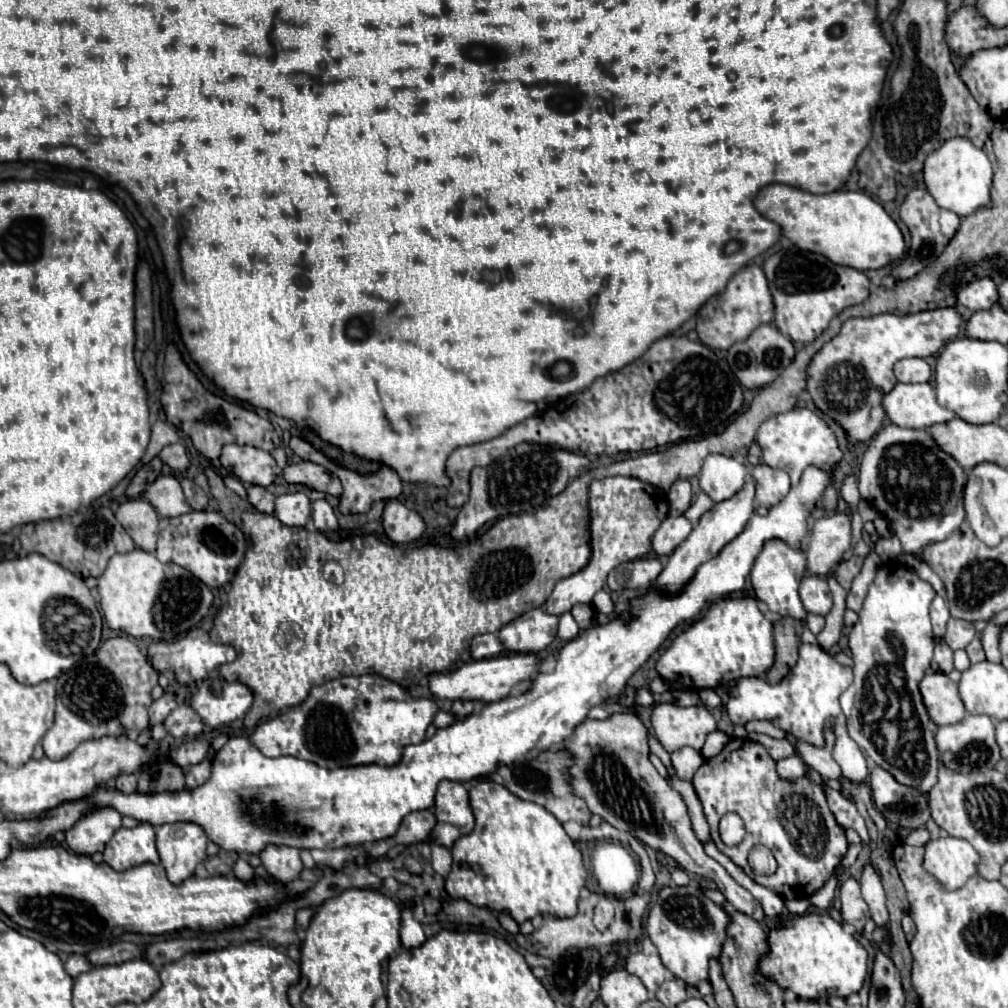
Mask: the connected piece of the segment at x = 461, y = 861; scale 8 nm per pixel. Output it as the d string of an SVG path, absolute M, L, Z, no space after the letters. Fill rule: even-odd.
M488 778L470 790L470 808L476 826L452 848L454 864L446 878L446 892L474 906L508 912L518 924L536 914L572 918L578 912L580 888L586 884L586 868L562 824L540 804L520 800ZM464 866L470 870L468 882L462 882Z

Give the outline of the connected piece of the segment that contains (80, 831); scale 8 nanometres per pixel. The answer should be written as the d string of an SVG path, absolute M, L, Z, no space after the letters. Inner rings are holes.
M98 808L66 830L66 844L74 854L102 852L112 834L122 826L122 816L112 808Z

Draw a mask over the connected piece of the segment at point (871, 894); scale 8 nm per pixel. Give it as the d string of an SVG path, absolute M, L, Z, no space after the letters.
M868 864L868 866L864 868L864 872L862 872L860 890L862 890L862 896L864 896L866 904L870 906L872 920L874 920L878 926L884 926L886 920L888 920L886 898L884 898L884 890L882 890L880 878L878 878L878 874L874 872L874 868L872 868L870 864Z

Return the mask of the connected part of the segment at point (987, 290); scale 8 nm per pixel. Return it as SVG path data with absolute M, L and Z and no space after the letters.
M978 278L958 290L958 304L966 306L968 310L988 310L998 302L996 284L990 278Z

